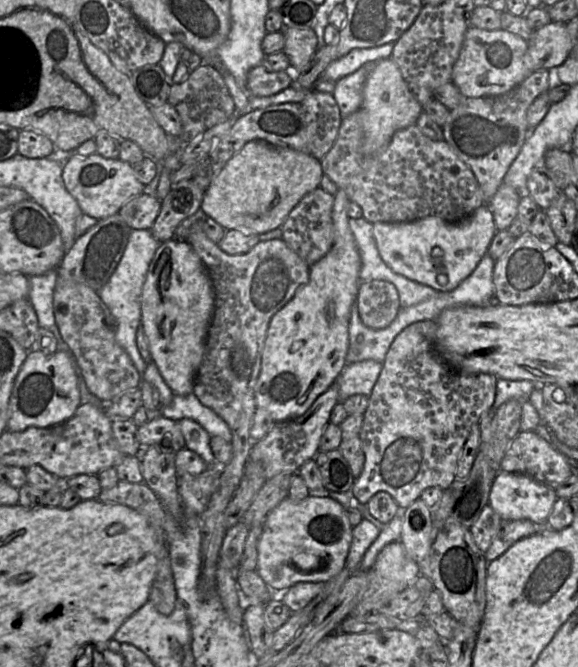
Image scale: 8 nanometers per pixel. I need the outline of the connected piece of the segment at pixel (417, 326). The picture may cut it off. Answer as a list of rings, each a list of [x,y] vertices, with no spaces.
[[[422,320],[413,323],[397,335],[386,354],[380,376],[368,398],[368,406],[364,413],[363,424],[359,435],[362,450],[365,454],[365,464],[361,475],[355,479],[352,491],[361,504],[366,505],[373,495],[377,492],[384,491],[393,497],[399,507],[407,509],[429,487],[439,487],[443,491],[446,490],[456,479],[458,459],[471,433],[472,426],[475,423],[479,423],[482,415],[494,405],[497,377],[489,373],[466,374],[453,369],[435,348],[436,330],[437,324],[435,320]]]

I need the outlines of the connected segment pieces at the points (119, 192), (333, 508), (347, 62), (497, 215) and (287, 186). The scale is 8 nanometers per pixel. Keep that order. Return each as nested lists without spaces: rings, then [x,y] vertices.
[[[96,152],[89,156],[69,156],[62,164],[62,179],[82,213],[97,220],[118,213],[126,202],[146,191],[146,186],[135,176],[132,165],[119,158],[104,158]]]
[[[308,496],[301,501],[293,501],[287,497],[267,514],[263,522],[256,571],[271,590],[287,590],[298,582],[325,583],[345,567],[352,542],[352,529],[344,507],[332,498]]]
[[[394,42],[372,48],[355,48],[331,62],[322,73],[322,78],[332,82],[355,72],[367,62],[377,62],[391,57]]]
[[[502,183],[494,196],[486,202],[493,214],[497,231],[508,229],[517,218],[520,199],[521,194],[511,186]]]
[[[262,139],[251,140],[212,179],[200,209],[225,230],[240,229],[260,235],[281,227],[301,198],[319,186],[323,174],[320,160],[308,152]]]

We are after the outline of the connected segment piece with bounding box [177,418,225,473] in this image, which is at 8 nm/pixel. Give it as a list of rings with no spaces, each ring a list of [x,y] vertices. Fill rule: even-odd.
[[[183,418],[177,422],[185,439],[185,448],[196,452],[208,465],[207,470],[222,473],[225,464],[218,462],[215,458],[210,447],[209,433],[192,419]]]

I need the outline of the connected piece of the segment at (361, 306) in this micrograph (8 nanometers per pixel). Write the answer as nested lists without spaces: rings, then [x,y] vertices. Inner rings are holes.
[[[368,280],[360,284],[357,307],[363,324],[384,329],[397,316],[400,300],[396,287],[385,280]]]

